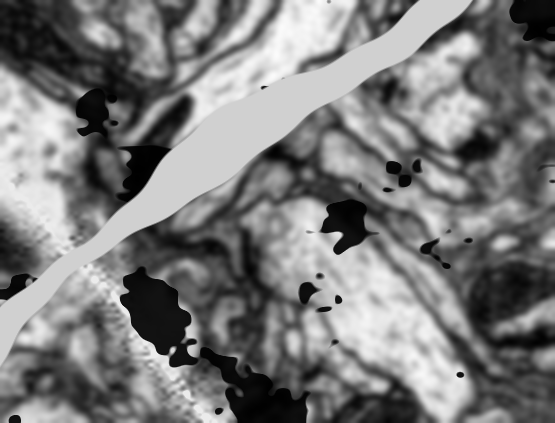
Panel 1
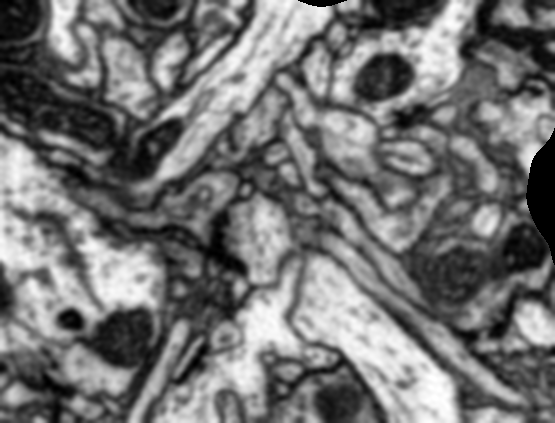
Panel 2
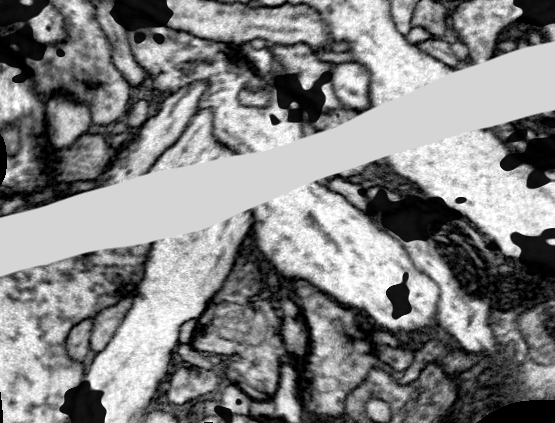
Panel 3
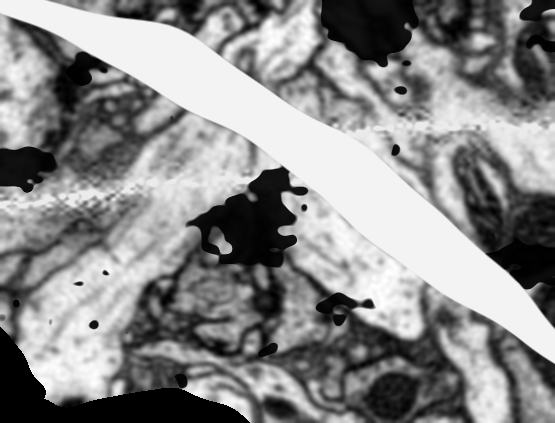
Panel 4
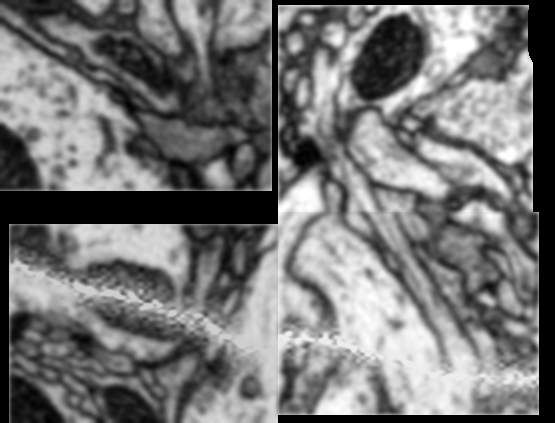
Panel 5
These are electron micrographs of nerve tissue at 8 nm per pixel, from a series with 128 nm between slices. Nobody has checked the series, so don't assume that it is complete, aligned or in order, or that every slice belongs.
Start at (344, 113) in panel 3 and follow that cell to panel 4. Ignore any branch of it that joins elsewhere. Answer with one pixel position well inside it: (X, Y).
(334, 106)

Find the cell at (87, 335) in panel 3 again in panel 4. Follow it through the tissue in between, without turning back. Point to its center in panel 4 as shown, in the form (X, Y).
(8, 268)

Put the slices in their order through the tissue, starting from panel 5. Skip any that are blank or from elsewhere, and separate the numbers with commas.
5, 2, 1, 4, 3

